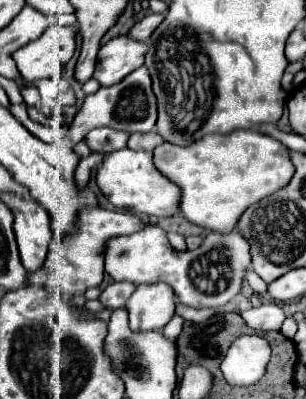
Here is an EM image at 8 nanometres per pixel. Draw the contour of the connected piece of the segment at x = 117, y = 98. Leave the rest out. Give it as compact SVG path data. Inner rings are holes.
M145 66L131 72L127 78L123 78L119 84L99 88L95 94L89 94L77 112L77 118L69 126L69 140L73 144L79 144L85 134L99 126L109 126L125 132L149 132L157 122L157 106L155 106L155 94L151 90L151 78Z

